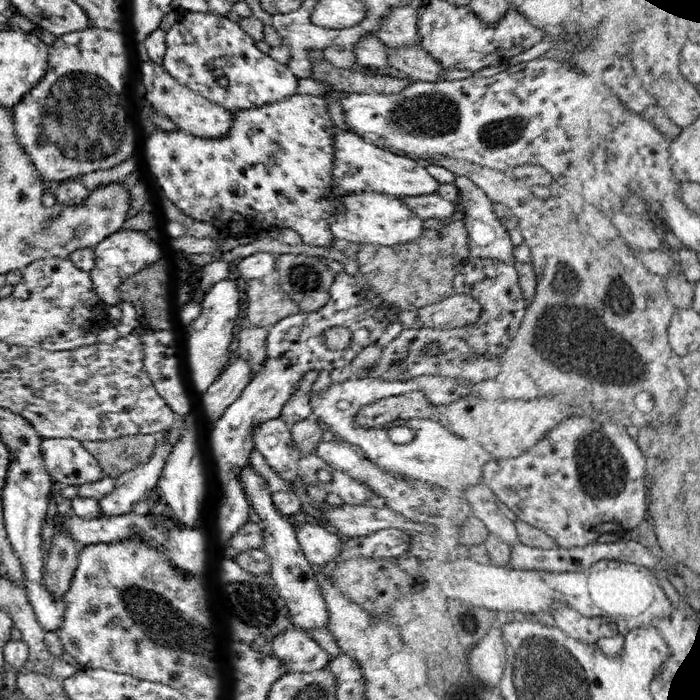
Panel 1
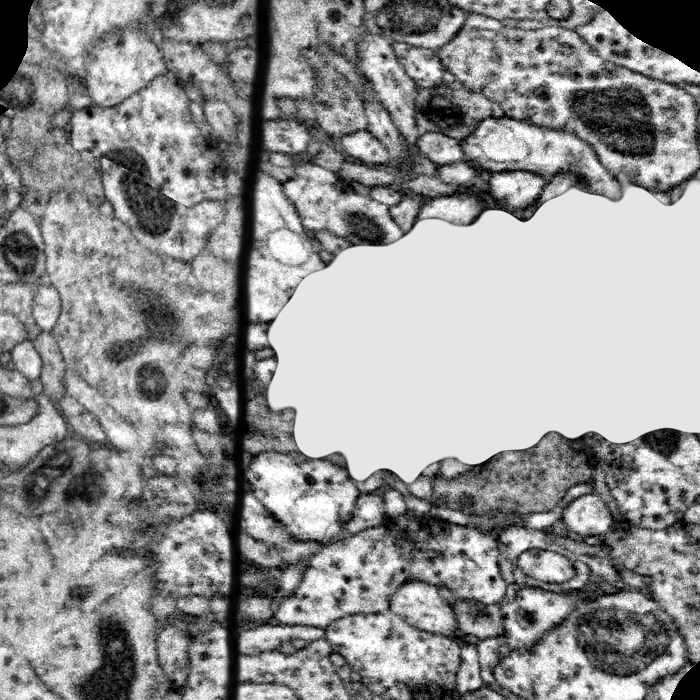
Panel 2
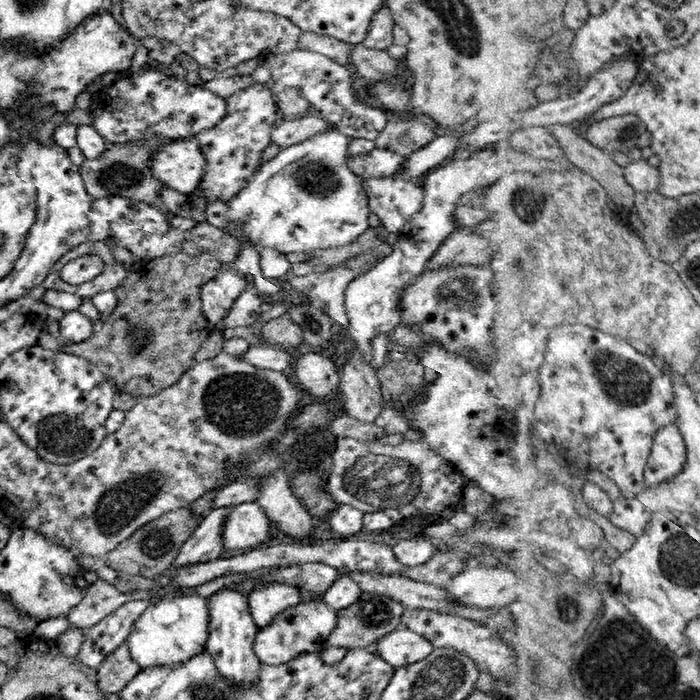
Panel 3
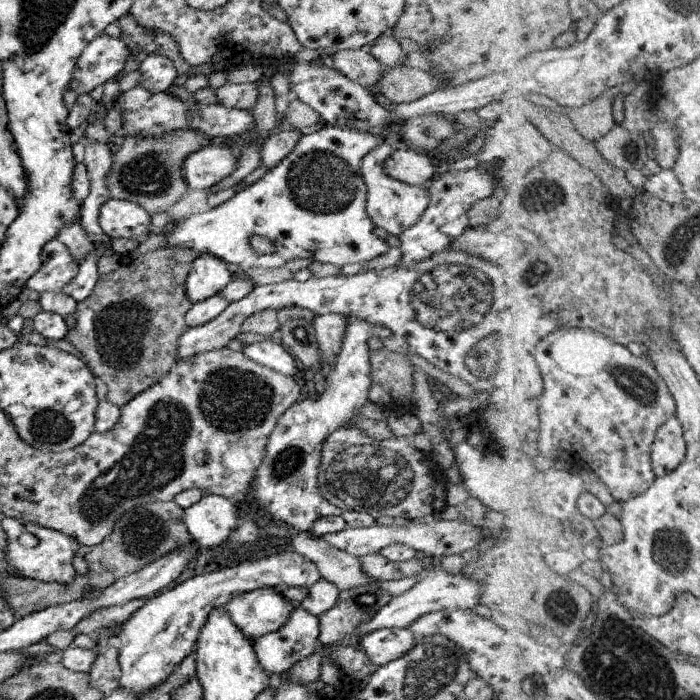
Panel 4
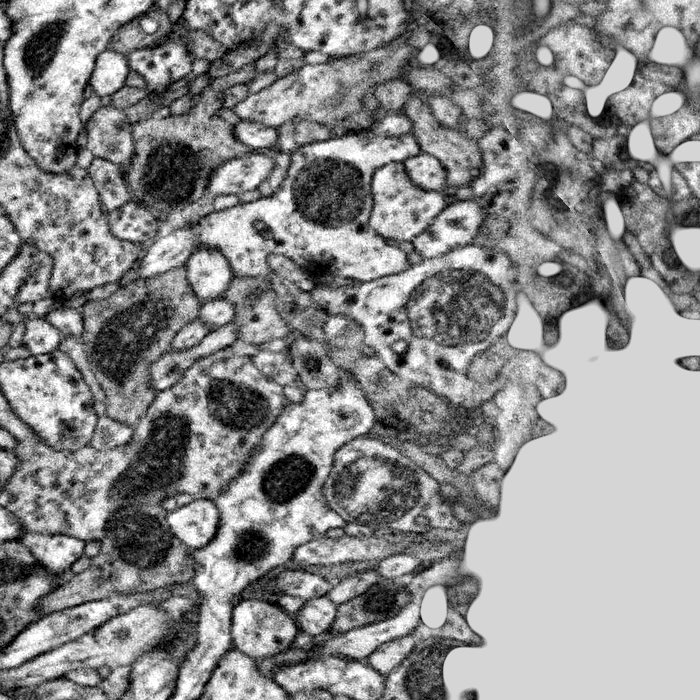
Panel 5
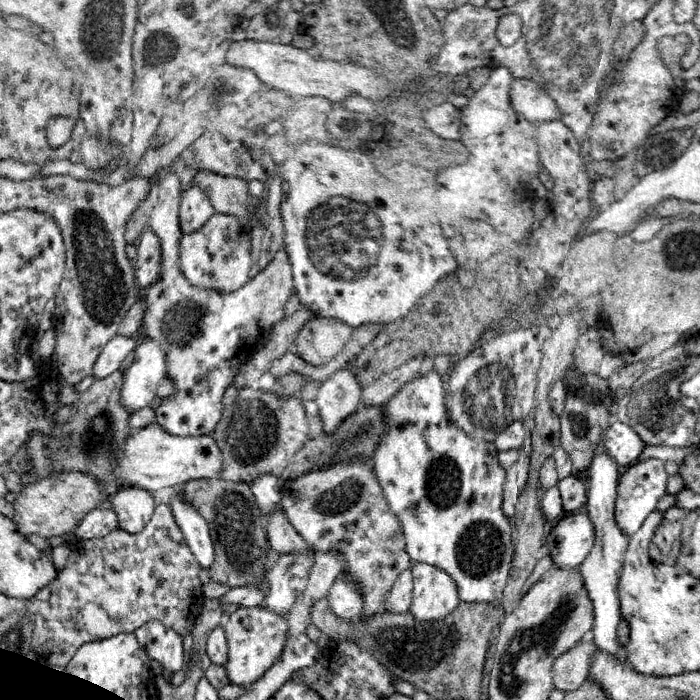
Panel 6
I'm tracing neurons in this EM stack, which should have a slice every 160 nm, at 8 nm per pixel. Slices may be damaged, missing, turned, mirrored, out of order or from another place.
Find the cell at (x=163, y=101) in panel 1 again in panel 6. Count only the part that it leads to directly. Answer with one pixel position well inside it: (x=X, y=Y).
(x=149, y=367)

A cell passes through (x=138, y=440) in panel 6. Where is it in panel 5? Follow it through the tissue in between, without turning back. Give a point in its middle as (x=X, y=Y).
(x=207, y=272)

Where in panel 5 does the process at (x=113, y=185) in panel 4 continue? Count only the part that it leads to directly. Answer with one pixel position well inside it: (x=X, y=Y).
(x=173, y=155)

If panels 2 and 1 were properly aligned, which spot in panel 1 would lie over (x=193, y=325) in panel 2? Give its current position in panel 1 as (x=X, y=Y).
(x=537, y=341)

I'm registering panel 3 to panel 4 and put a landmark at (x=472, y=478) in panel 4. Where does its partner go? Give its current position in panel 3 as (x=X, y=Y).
(x=482, y=483)

